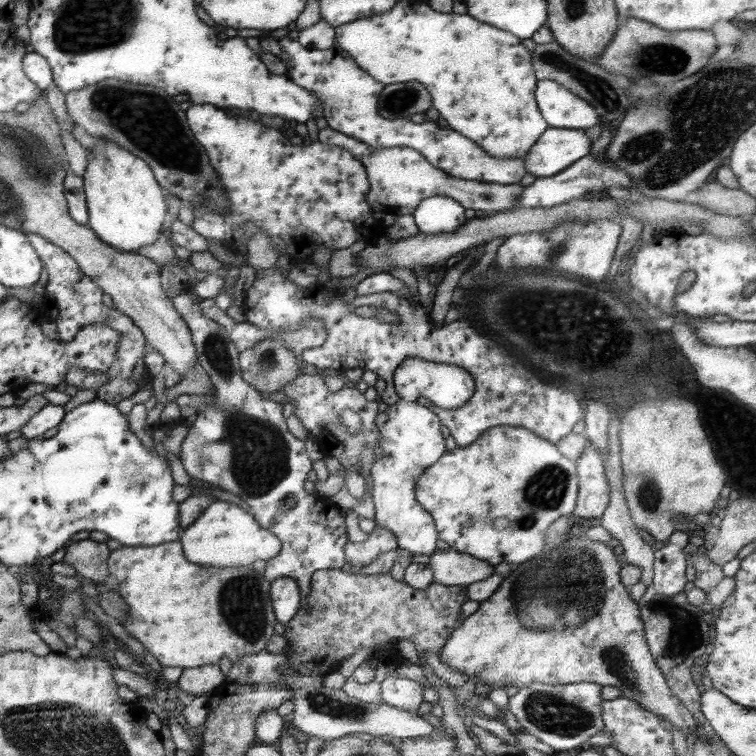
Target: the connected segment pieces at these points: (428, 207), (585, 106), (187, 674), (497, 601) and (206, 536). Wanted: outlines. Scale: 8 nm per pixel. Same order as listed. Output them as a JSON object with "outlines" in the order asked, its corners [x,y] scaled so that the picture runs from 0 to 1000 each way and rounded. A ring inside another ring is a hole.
{"outlines":[[[[577,258],[574,263],[562,263],[545,282],[550,299],[561,310],[595,307],[610,300],[619,291],[614,286],[615,275],[595,261]]],[[[713,104],[708,131],[720,159],[730,169],[770,171],[786,168],[795,155],[771,128],[746,116],[739,107]]],[[[275,878],[269,882],[242,885],[233,903],[243,915],[262,922],[288,914],[288,909],[299,903],[299,896],[290,880]]],[[[771,706],[762,709],[762,714],[749,714],[746,720],[741,720],[741,725],[733,725],[730,730],[720,730],[714,735],[688,746],[677,759],[673,759],[661,775],[646,790],[646,794],[635,798],[632,807],[624,815],[614,819],[612,824],[597,836],[597,841],[591,847],[590,854],[579,864],[582,873],[587,878],[593,878],[602,884],[608,892],[619,894],[618,899],[644,905],[647,910],[657,911],[669,907],[684,907],[687,911],[696,910],[702,905],[713,902],[714,905],[765,905],[766,902],[787,902],[796,907],[813,907],[821,913],[823,922],[831,922],[840,926],[844,931],[854,937],[857,942],[868,943],[868,947],[880,950],[898,964],[899,968],[910,968],[910,971],[925,971],[925,954],[921,948],[903,933],[903,927],[889,915],[886,906],[882,903],[880,890],[873,886],[868,873],[858,861],[856,844],[853,840],[852,825],[849,824],[847,806],[843,796],[831,788],[831,780],[825,778],[821,765],[820,743],[815,741],[815,735],[810,730],[808,722],[794,720],[794,717],[780,716]]],[[[280,664],[275,673],[246,701],[241,701],[238,717],[242,721],[242,730],[249,730],[249,741],[257,746],[270,746],[270,749],[302,749],[302,750],[327,750],[340,741],[354,742],[364,739],[372,730],[372,716],[357,704],[331,679],[321,675],[312,667],[304,664]]]]}

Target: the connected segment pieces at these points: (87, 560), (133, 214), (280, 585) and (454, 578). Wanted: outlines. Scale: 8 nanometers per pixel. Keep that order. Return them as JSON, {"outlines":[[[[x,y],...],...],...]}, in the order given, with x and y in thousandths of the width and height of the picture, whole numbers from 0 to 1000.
{"outlines":[[[[122,713],[101,716],[99,720],[91,722],[87,726],[87,734],[85,735],[85,746],[95,749],[104,762],[104,767],[122,767],[128,774],[136,774],[138,767],[146,762],[146,747],[142,746],[146,739],[146,728],[140,718],[130,720]]],[[[130,184],[124,196],[116,198],[116,208],[118,216],[110,233],[118,280],[115,298],[124,303],[134,319],[159,333],[183,335],[183,328],[204,324],[214,310],[214,296],[220,291],[222,278],[217,270],[218,257],[214,257],[214,249],[209,246],[201,222],[196,222],[196,217],[188,209],[164,198],[163,193],[148,190],[148,187],[140,184]]],[[[369,765],[358,769],[358,792],[362,795],[365,816],[378,827],[392,815],[401,791],[393,770],[386,765]]],[[[599,726],[577,728],[565,747],[574,755],[575,770],[589,774],[618,776],[655,758],[649,746]]]]}

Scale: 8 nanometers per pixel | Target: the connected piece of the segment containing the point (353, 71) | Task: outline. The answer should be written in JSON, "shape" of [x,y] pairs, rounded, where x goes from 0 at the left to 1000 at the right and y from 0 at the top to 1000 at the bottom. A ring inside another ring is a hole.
{"shape":[[[378,50],[368,54],[378,66],[388,87],[380,93],[381,102],[394,114],[409,119],[425,135],[427,155],[434,168],[485,188],[491,196],[540,194],[560,202],[577,222],[586,224],[598,234],[614,238],[630,238],[640,242],[681,245],[696,231],[693,210],[660,209],[651,206],[630,188],[619,185],[612,177],[590,168],[585,160],[561,160],[548,163],[541,156],[524,155],[516,159],[501,149],[501,127],[508,111],[476,91],[471,82],[443,57],[434,66],[407,66],[394,54]]]}

